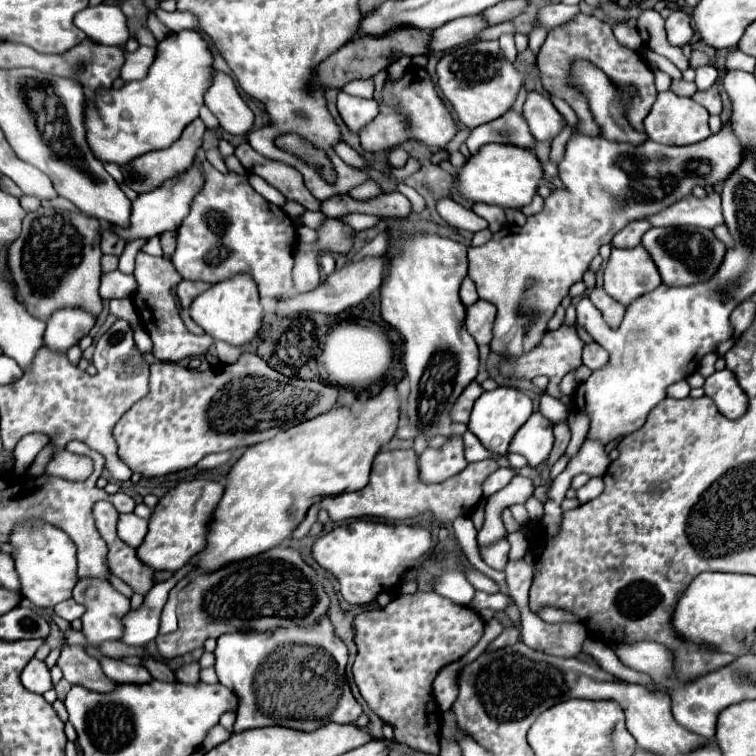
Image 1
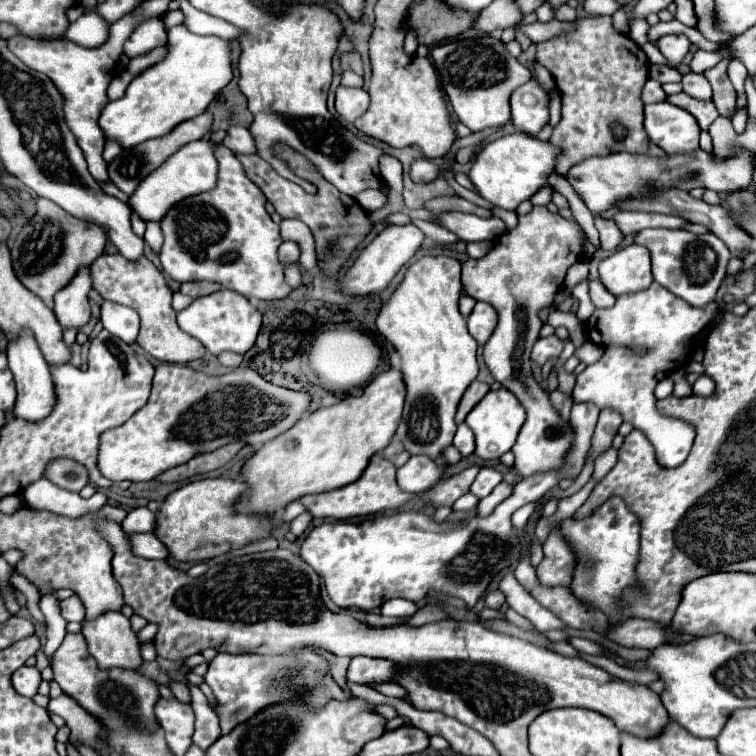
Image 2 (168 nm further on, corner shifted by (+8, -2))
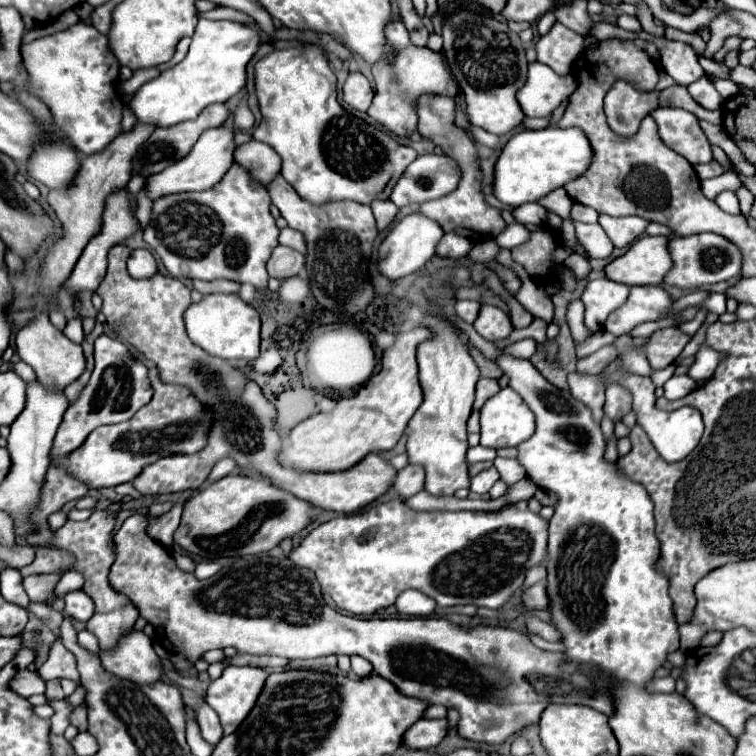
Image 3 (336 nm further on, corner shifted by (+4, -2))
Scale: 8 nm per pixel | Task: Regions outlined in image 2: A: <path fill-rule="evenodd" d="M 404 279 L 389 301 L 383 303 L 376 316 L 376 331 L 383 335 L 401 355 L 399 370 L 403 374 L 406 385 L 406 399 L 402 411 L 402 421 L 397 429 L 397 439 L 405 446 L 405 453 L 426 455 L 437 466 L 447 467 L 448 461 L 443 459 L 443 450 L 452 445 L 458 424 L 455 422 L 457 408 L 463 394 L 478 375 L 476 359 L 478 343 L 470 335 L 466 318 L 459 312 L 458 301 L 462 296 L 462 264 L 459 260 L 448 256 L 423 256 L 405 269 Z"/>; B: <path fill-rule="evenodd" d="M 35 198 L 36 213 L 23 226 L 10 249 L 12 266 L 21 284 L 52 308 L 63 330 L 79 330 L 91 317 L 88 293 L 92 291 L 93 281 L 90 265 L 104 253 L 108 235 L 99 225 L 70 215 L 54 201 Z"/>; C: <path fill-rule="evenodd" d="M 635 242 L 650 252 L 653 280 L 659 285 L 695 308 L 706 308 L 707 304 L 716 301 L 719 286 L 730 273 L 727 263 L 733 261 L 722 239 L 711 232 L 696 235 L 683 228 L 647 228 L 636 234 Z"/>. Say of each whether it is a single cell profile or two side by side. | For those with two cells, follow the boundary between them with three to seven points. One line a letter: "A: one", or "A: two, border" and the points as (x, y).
A: one
B: two, border (89, 266), (82, 265), (53, 296), (52, 307)
C: one

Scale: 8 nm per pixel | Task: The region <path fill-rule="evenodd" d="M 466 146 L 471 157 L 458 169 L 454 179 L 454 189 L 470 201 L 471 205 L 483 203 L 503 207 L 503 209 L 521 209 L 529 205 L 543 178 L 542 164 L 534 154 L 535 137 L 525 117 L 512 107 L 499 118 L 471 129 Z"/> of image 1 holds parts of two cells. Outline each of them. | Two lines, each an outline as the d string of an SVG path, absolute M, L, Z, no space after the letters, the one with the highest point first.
M514 107L499 118L471 129L470 133L466 146L471 154L477 153L478 149L486 144L508 144L530 150L535 149L536 140L531 135L529 125L523 114L517 113Z
M486 144L477 153L465 161L458 169L454 179L454 189L470 201L471 205L483 203L503 207L503 209L521 209L529 205L543 178L542 164L533 150L515 145Z

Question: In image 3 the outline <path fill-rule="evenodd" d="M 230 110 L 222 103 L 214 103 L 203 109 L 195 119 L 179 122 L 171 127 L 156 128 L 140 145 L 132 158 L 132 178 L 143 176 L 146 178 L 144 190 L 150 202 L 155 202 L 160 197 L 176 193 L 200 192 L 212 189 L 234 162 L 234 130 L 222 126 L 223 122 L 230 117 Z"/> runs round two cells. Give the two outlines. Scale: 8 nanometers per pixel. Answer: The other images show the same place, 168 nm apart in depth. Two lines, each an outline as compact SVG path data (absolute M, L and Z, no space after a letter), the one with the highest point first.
M214 103L210 107L203 109L199 116L195 119L179 122L171 127L156 128L153 133L147 138L147 141L140 145L132 158L132 178L136 176L149 177L160 173L169 165L175 164L190 153L193 145L196 145L199 136L214 127L222 126L223 122L230 117L230 110L222 103Z
M224 126L207 129L199 136L196 145L190 149L185 157L175 161L156 175L146 177L144 190L150 202L155 202L160 197L176 193L200 192L212 189L221 178L225 176L227 170L234 162L234 130Z

